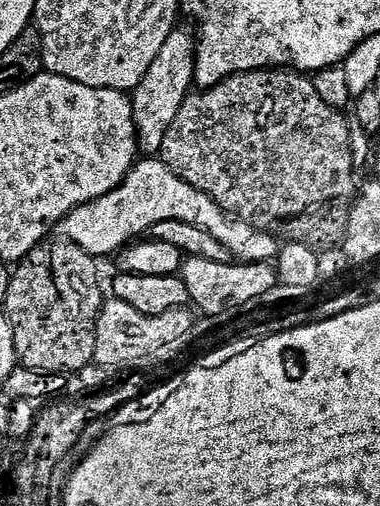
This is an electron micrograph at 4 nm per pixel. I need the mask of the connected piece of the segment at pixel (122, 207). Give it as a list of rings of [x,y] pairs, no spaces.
[[[159,159],[137,160],[124,182],[114,187],[114,191],[70,211],[70,215],[66,215],[62,222],[62,237],[91,257],[103,259],[111,253],[112,256],[117,254],[133,239],[147,234],[163,221],[190,223],[201,231],[206,231],[206,235],[214,235],[214,239],[218,239],[218,243],[222,243],[222,247],[226,247],[226,251],[230,251],[233,258],[240,263],[275,262],[282,246],[275,236],[271,237],[271,232],[239,221],[237,217],[218,207],[205,193],[190,187],[182,178],[174,175]]]

